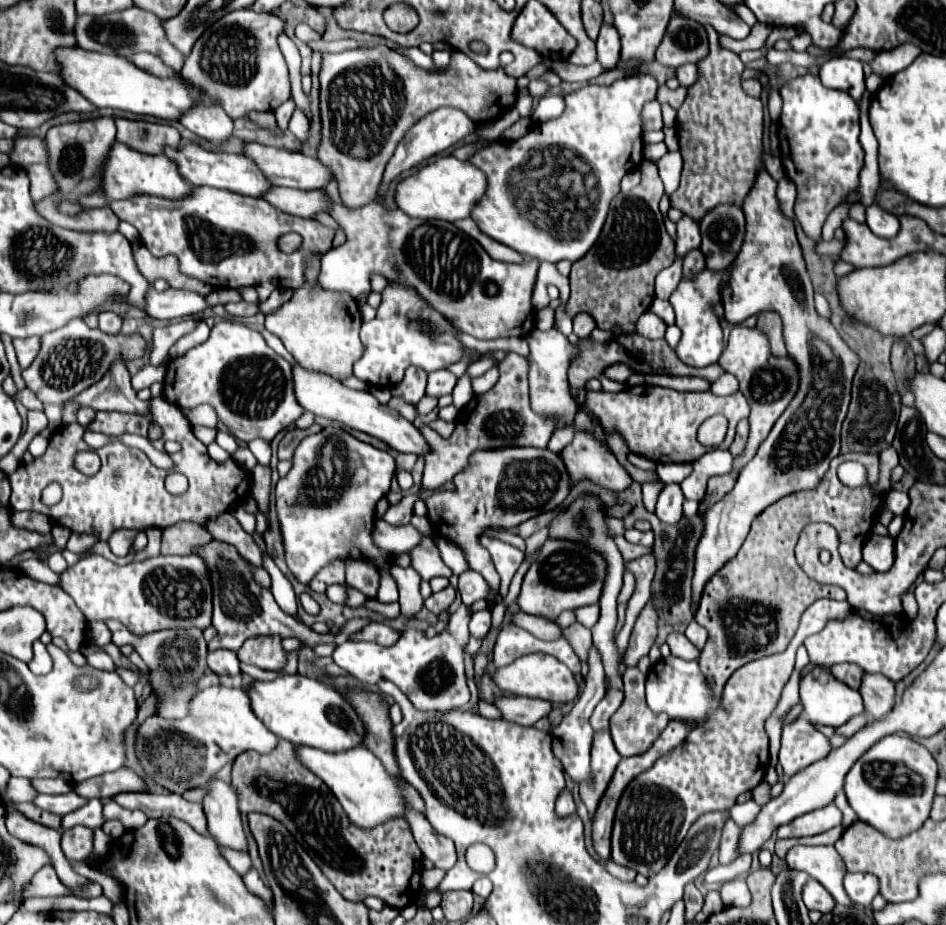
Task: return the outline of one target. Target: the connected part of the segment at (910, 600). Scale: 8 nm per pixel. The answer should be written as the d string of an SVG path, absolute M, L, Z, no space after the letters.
M907 591L903 597L901 597L901 605L903 605L903 613L907 617L915 617L917 613L917 603L915 603L915 597L911 591Z

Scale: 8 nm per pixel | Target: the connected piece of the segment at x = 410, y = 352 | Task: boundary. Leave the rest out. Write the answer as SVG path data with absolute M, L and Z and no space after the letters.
M389 283L383 291L377 317L361 327L361 341L365 345L363 357L353 365L353 375L367 385L393 387L403 379L407 367L423 367L427 371L443 369L467 357L463 345L457 341L457 329L435 309L431 309L413 289Z

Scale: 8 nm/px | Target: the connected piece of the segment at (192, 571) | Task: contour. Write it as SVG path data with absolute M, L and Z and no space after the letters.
M87 555L59 575L59 589L69 593L89 621L121 621L133 635L163 629L207 629L213 613L213 587L199 555L157 555L129 565L115 565L101 555Z

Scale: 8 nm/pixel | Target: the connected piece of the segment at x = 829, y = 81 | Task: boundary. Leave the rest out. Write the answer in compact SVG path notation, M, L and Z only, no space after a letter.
M837 57L827 61L819 71L821 83L829 89L839 89L849 93L855 101L861 101L865 91L865 77L863 77L863 63L857 59Z

